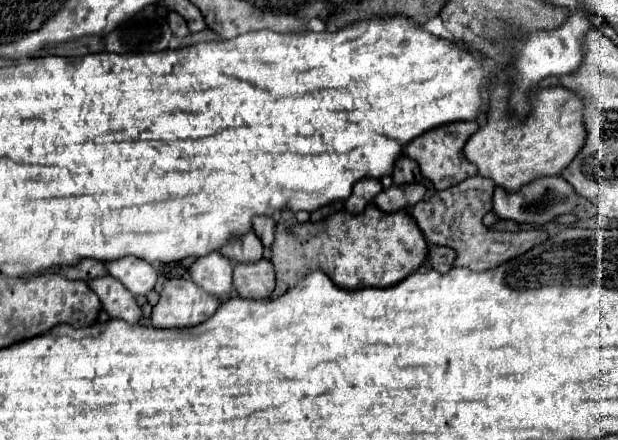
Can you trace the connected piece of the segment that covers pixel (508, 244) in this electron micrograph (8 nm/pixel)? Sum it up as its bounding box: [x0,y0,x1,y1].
[410,175,548,271]

